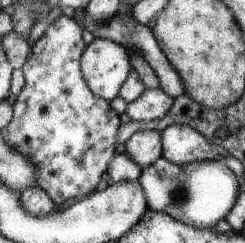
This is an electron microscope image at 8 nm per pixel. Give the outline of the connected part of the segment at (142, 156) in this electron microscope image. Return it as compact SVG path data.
M148 130L135 132L124 146L128 156L140 164L140 168L154 164L164 156L164 145L161 142L161 131Z

